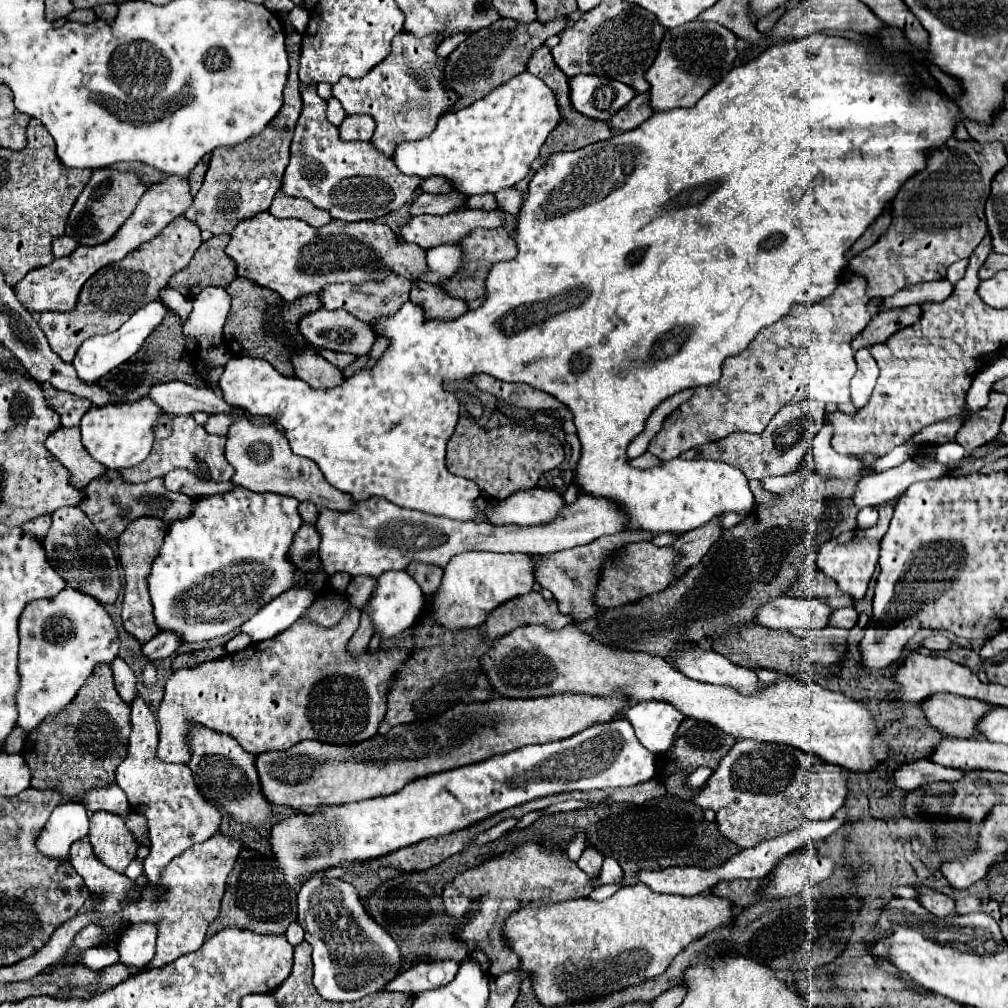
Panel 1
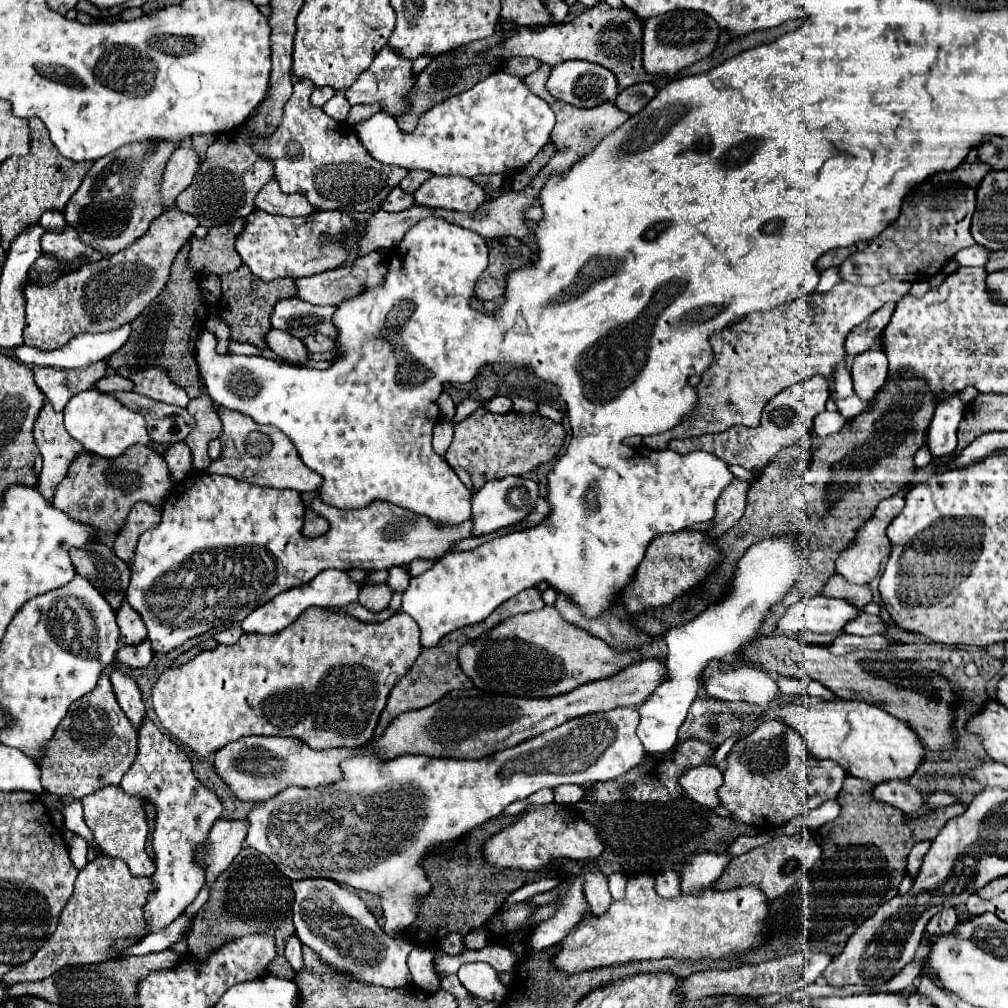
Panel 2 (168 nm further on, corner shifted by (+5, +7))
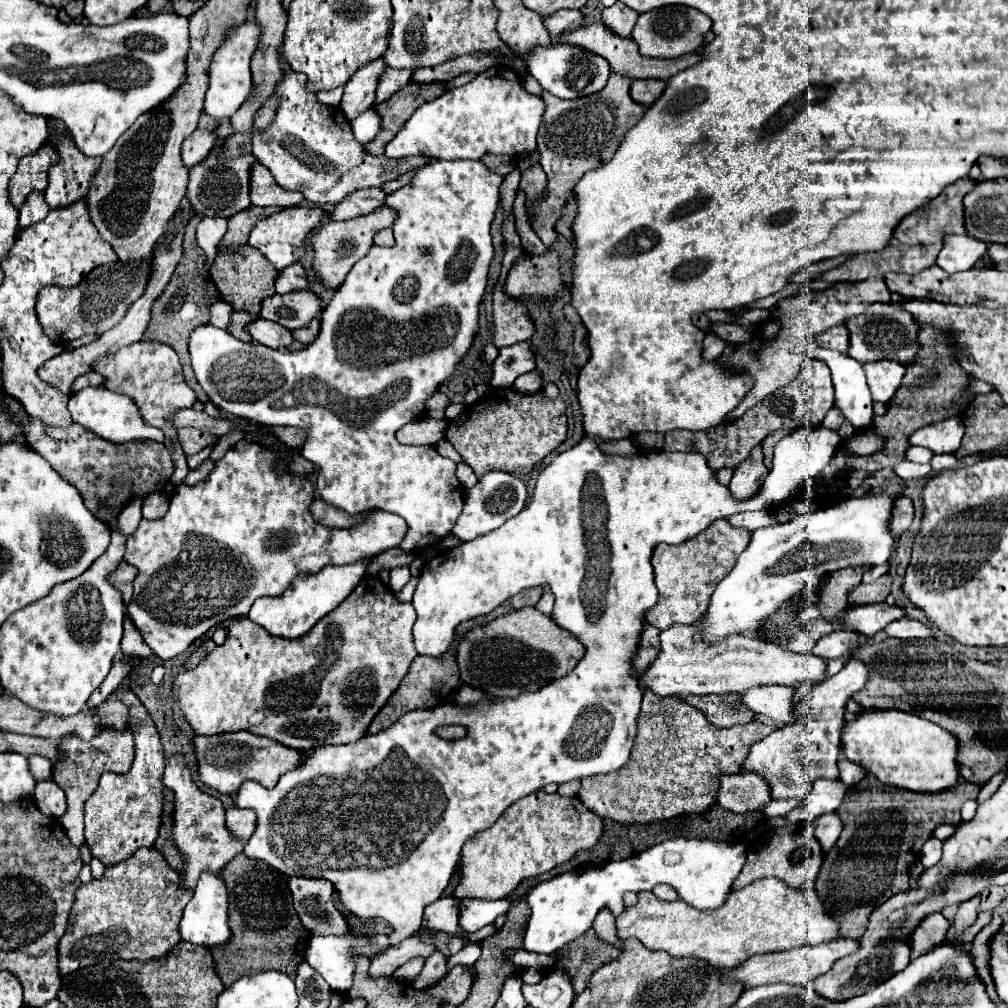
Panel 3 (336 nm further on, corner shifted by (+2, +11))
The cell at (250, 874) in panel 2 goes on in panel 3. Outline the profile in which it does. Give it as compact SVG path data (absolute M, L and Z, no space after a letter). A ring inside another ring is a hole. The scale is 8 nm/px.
M238 854L234 860L230 860L220 876L228 884L228 924L232 928L230 942L212 948L216 974L220 976L220 980L230 986L240 976L250 976L252 972L262 970L280 970L286 976L294 978L304 952L304 948L298 946L302 946L302 942L306 944L310 940L310 934L300 924L300 918L292 906L292 896L288 894L286 884L288 878L272 870L268 864L252 860L244 854Z

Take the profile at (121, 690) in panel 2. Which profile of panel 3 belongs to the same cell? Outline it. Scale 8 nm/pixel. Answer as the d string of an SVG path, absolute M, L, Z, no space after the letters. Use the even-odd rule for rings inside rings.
M118 688L118 696L130 708L136 758L126 774L102 774L96 792L86 802L86 846L90 848L90 854L106 866L118 864L118 860L128 860L140 846L152 846L164 812L164 748L160 736L150 714L132 690Z

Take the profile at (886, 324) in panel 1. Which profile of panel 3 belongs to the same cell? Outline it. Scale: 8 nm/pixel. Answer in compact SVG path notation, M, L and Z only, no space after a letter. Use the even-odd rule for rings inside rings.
M832 326L828 328L828 332L814 336L814 344L818 344L820 348L846 352L848 350L848 330L844 326Z

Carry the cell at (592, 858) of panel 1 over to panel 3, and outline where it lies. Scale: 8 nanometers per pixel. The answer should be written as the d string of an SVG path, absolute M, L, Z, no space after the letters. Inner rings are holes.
M602 910L596 920L594 920L594 932L598 940L604 940L606 944L616 944L618 936L616 936L616 926L614 926L614 916L608 910Z

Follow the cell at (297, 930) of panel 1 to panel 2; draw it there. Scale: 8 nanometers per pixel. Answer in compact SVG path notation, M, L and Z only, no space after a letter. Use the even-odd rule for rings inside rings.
M291 934L291 936L285 940L285 958L287 958L287 962L293 966L293 970L301 970L301 968L303 968L301 942L299 942L297 934Z

